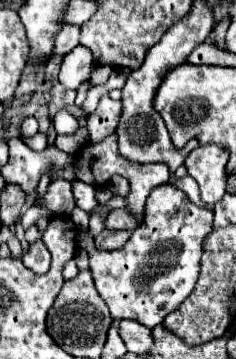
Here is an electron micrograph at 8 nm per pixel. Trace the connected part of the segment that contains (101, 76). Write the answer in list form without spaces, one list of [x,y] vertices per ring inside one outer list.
[[[109,64],[109,66],[95,66],[93,72],[91,72],[91,82],[93,82],[93,84],[103,84],[115,68],[117,68],[117,66],[113,66],[113,64]]]

